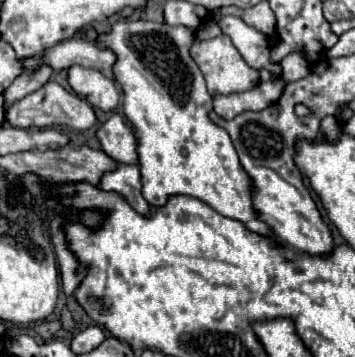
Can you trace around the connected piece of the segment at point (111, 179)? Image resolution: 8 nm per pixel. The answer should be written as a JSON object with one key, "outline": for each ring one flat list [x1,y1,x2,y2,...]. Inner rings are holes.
{"outline":[[118,164,118,168,114,172,104,174,100,186,104,192,120,194,138,214,142,214,146,218,152,214,152,208,148,206,148,202,142,196,142,178,140,178,138,166]]}

